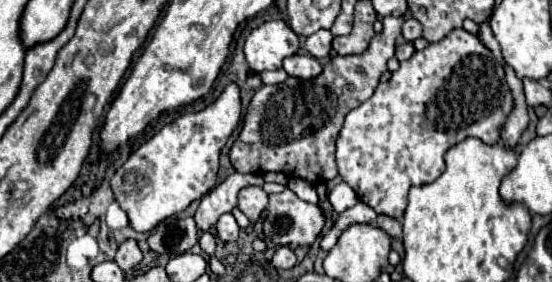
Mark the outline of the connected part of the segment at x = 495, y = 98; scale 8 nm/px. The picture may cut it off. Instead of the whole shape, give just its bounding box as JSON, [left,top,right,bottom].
[337,28,513,220]

